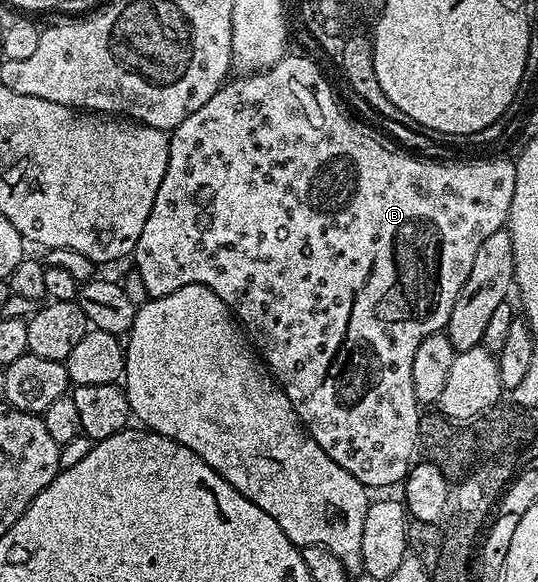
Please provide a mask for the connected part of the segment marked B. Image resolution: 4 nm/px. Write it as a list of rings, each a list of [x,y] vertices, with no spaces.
[[[283,56],[281,61],[271,65],[268,69],[238,75],[235,81],[233,79],[227,80],[216,91],[216,95],[212,95],[212,99],[208,99],[208,103],[204,103],[204,107],[200,107],[200,111],[192,111],[192,115],[188,115],[188,119],[184,119],[184,123],[180,123],[172,130],[169,134],[168,171],[164,171],[164,179],[160,179],[160,191],[156,191],[152,211],[148,211],[144,231],[140,231],[140,235],[132,247],[132,262],[134,261],[135,267],[138,268],[138,277],[142,280],[143,287],[146,288],[145,296],[147,298],[153,299],[164,295],[172,295],[172,291],[180,291],[180,287],[185,285],[203,285],[216,295],[220,295],[220,299],[230,309],[239,326],[252,338],[255,350],[266,362],[266,368],[274,374],[274,380],[281,385],[282,390],[288,395],[296,415],[302,420],[302,424],[310,432],[312,439],[316,439],[316,443],[320,443],[320,447],[324,447],[328,459],[340,463],[340,467],[344,467],[344,471],[348,471],[348,475],[356,475],[356,479],[360,479],[362,485],[373,490],[386,483],[396,483],[403,480],[412,468],[412,462],[415,460],[415,458],[413,459],[414,444],[418,441],[418,412],[420,412],[416,391],[412,391],[412,359],[416,356],[420,343],[424,343],[424,339],[428,339],[428,335],[445,330],[448,315],[452,315],[452,303],[456,303],[456,295],[460,295],[460,287],[464,283],[464,279],[468,279],[468,271],[472,267],[472,262],[476,259],[477,246],[484,243],[484,239],[489,235],[490,230],[503,228],[509,222],[512,191],[516,191],[516,167],[514,161],[506,157],[490,157],[487,161],[446,161],[443,165],[438,161],[425,161],[422,157],[413,157],[412,154],[397,149],[392,142],[377,137],[368,126],[353,121],[338,106],[338,101],[334,98],[334,89],[326,82],[326,77],[322,74],[322,69],[316,62],[309,61],[306,57],[290,56]]]

